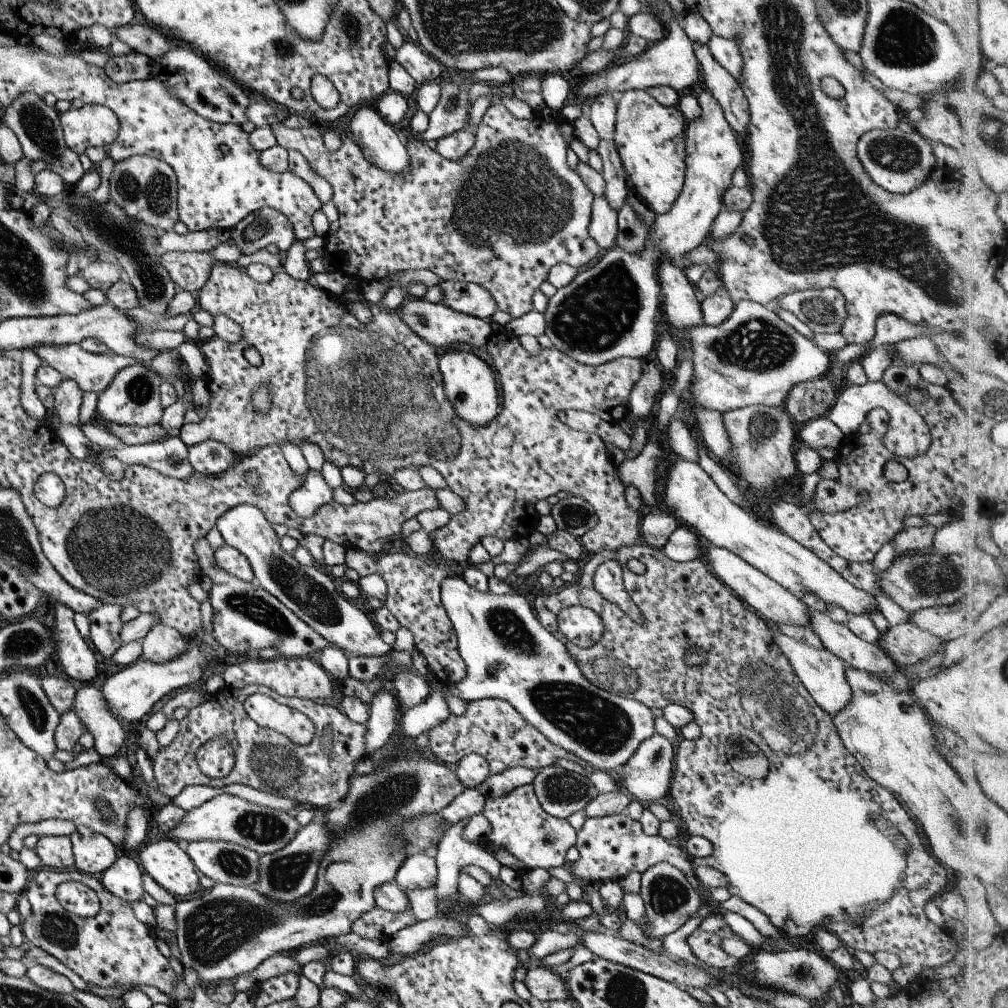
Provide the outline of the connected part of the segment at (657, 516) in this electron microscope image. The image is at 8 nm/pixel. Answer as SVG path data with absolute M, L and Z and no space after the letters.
M654 509L640 520L640 543L661 549L669 535L681 526L678 520L667 510Z

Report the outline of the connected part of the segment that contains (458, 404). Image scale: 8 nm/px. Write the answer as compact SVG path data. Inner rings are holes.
M465 350L445 352L438 359L438 369L442 376L442 385L447 400L455 414L472 425L486 425L497 414L497 388L493 368L485 360Z

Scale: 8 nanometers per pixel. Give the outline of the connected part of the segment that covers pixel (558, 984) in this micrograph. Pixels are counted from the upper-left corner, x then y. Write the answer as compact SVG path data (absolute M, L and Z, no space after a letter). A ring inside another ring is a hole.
M541 964L529 965L522 982L530 996L539 1001L556 1001L569 997L562 976L553 974Z

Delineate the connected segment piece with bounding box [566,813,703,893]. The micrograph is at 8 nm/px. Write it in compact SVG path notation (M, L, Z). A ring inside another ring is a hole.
M619 813L604 817L587 817L581 828L576 831L575 848L578 850L579 858L566 866L575 879L583 883L598 884L601 881L617 882L630 872L643 872L647 867L658 862L667 862L678 868L693 887L693 890L701 892L702 887L695 878L692 871L691 858L677 846L665 842L664 838L656 833L645 835L640 827L639 821Z

